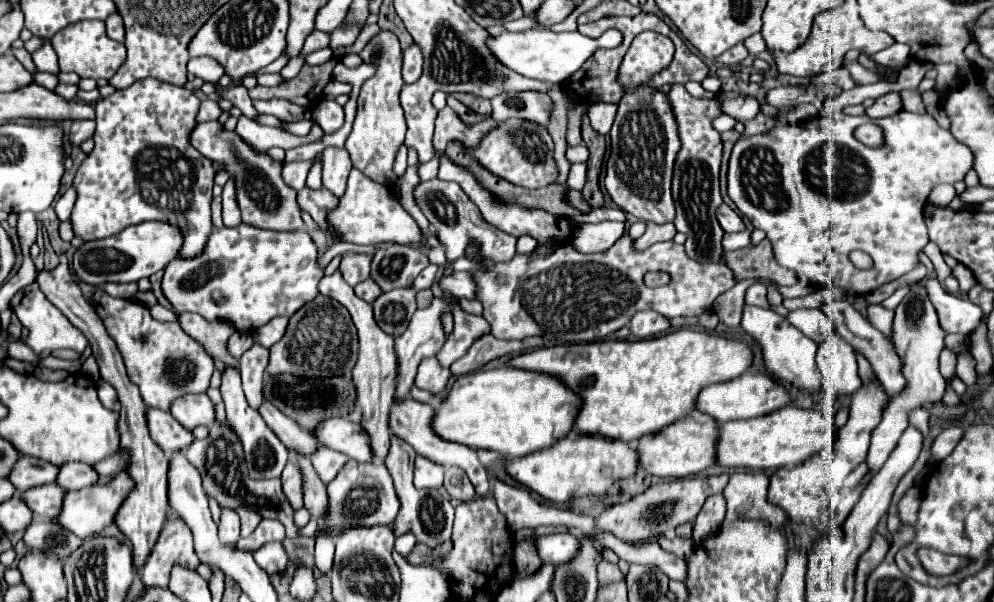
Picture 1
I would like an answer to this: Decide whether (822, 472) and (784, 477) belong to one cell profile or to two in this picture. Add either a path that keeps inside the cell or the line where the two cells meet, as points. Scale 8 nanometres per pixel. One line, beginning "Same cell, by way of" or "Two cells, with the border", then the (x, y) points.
Same cell, by way of (803, 471)

